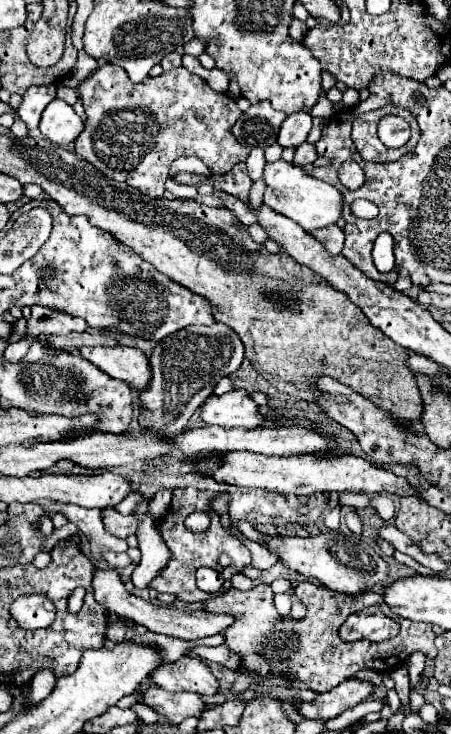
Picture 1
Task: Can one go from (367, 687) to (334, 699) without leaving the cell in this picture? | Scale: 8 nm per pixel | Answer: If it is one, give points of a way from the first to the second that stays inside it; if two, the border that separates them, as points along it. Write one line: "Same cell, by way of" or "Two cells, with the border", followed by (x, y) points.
Same cell, by way of (350, 699)

